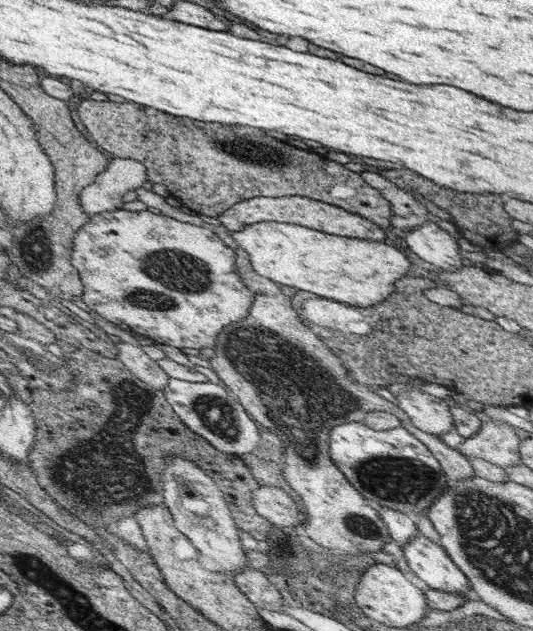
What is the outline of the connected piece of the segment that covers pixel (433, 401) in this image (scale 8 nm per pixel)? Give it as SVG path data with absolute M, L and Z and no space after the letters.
M409 389L397 395L397 404L409 416L411 423L426 434L441 437L455 429L450 407L443 398Z

